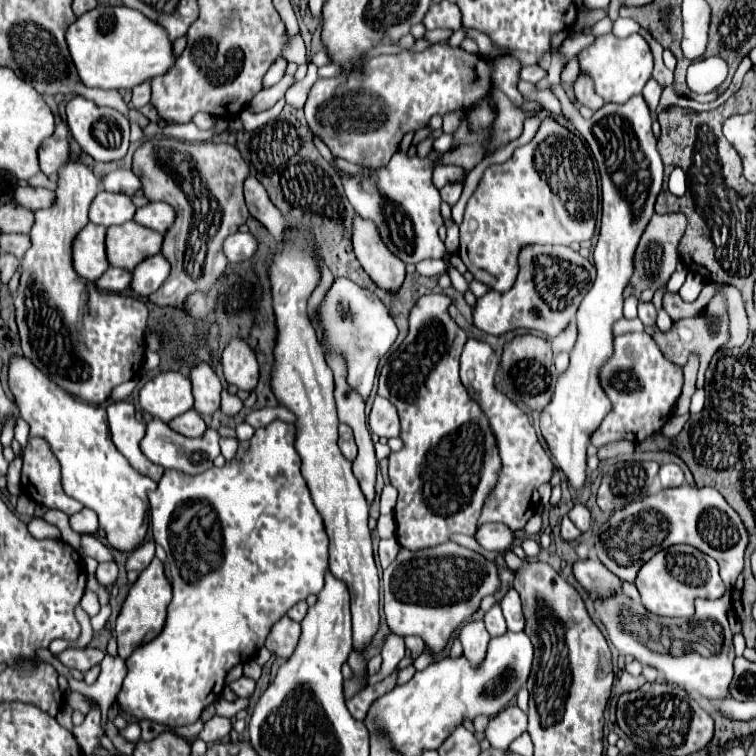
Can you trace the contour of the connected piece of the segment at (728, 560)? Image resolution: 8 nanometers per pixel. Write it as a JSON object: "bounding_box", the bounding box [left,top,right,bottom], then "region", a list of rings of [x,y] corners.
{"bounding_box":[593,487,749,587],"region":[[[669,487],[655,495],[647,495],[637,503],[629,503],[613,511],[609,521],[593,535],[593,545],[599,561],[619,579],[633,583],[635,573],[657,551],[687,543],[703,553],[709,553],[719,563],[720,576],[727,587],[733,587],[743,571],[744,555],[749,545],[749,531],[733,507],[713,487]]]}

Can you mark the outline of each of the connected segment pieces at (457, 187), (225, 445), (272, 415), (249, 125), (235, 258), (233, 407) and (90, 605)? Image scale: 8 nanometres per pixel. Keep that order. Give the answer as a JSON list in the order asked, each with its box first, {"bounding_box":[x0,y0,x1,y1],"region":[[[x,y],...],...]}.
[{"bounding_box":[441,181,465,207],"region":[[[451,181],[451,183],[447,183],[447,185],[441,189],[441,199],[447,201],[447,203],[453,207],[453,205],[459,201],[459,197],[461,197],[463,185],[465,185],[465,181]]]},{"bounding_box":[221,439,237,461],"region":[[[221,439],[221,455],[225,457],[225,461],[231,461],[237,453],[237,439]]]},{"bounding_box":[245,405,295,429],"region":[[[279,405],[279,407],[265,407],[261,411],[251,411],[251,415],[245,417],[245,421],[249,425],[253,425],[255,429],[257,427],[267,427],[275,419],[279,419],[279,421],[295,421],[295,415],[291,415],[289,409]]]},{"bounding_box":[241,99,285,131],"region":[[[279,99],[271,109],[261,111],[261,113],[251,113],[251,111],[245,109],[245,111],[241,111],[241,121],[243,121],[243,125],[245,125],[247,131],[253,131],[253,129],[265,125],[269,119],[275,119],[281,113],[283,105],[285,105],[285,99]]]},{"bounding_box":[223,233,257,263],"region":[[[233,233],[229,235],[229,239],[225,239],[223,251],[229,263],[239,263],[253,257],[253,253],[257,251],[257,241],[251,233]]]},{"bounding_box":[221,387,243,417],"region":[[[225,387],[225,391],[221,393],[221,411],[223,411],[225,415],[235,417],[241,409],[243,409],[243,401],[241,401],[237,395],[231,395],[231,393],[227,391],[227,387]]]},{"bounding_box":[81,589,99,617],"region":[[[91,589],[85,591],[85,595],[83,595],[83,599],[81,599],[81,609],[83,609],[89,617],[93,617],[93,615],[99,613],[99,597],[97,597],[95,591],[91,591]]]}]

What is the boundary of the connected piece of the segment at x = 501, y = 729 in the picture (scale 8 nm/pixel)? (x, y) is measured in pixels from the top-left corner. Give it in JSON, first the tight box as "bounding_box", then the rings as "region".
{"bounding_box":[485,705,527,749],"region":[[[509,705],[505,711],[493,715],[485,727],[485,739],[495,749],[507,749],[513,739],[517,739],[527,729],[527,715],[517,707]]]}

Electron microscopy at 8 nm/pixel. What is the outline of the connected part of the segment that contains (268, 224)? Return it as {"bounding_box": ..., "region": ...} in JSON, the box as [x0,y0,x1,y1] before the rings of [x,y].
{"bounding_box":[245,179,287,239],"region":[[[245,179],[245,203],[249,207],[249,213],[277,239],[283,239],[283,231],[287,225],[287,219],[281,215],[281,211],[271,203],[265,187],[255,179]]]}

